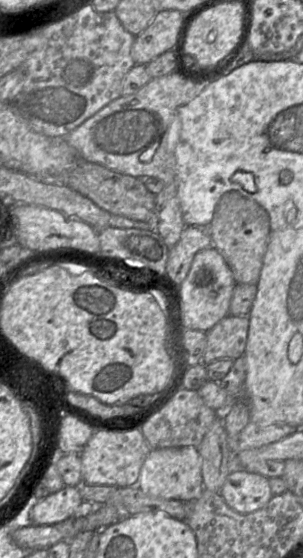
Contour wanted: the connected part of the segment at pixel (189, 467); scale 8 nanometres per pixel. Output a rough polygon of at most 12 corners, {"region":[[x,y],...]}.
{"region":[[196,447],[152,449],[136,484],[191,502],[204,491]]}

